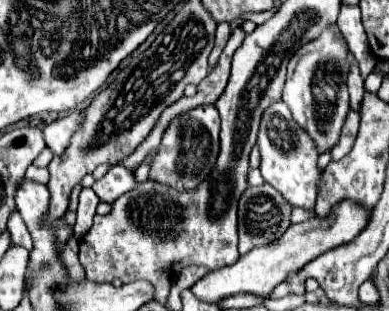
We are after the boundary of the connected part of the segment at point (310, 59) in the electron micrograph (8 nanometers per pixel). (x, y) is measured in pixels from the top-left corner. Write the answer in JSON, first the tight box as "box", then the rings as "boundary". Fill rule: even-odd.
{"box":[282,26,350,154],"boundary":[[[330,26],[314,42],[302,46],[302,50],[298,50],[288,62],[288,78],[282,92],[282,102],[286,102],[290,108],[294,122],[310,134],[320,154],[338,144],[340,130],[350,110],[346,74],[346,42],[336,34],[336,26]]]}

